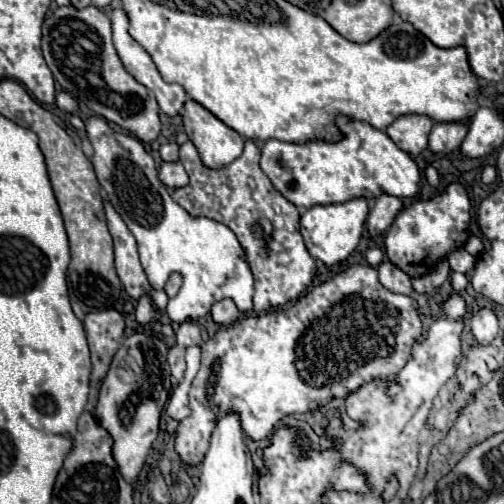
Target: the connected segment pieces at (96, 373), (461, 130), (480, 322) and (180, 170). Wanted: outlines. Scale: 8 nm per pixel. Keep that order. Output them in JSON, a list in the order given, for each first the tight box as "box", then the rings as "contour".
[{"box":[83,310,125,384],"contour":[[[117,310],[91,312],[85,316],[83,326],[93,362],[91,384],[97,384],[107,374],[107,368],[119,348],[119,340],[125,332],[125,316]]]},{"box":[429,122,467,156],"contour":[[[461,122],[435,124],[429,134],[429,150],[437,156],[449,154],[461,146],[465,134],[467,134],[467,124]]]},{"box":[469,308,497,344],"contour":[[[487,308],[473,314],[469,326],[471,326],[471,332],[473,332],[477,344],[491,344],[493,338],[497,336],[497,318]]]},{"box":[159,162,189,188],"contour":[[[163,162],[159,170],[159,180],[167,188],[183,188],[185,184],[189,184],[189,176],[181,162]]]}]

